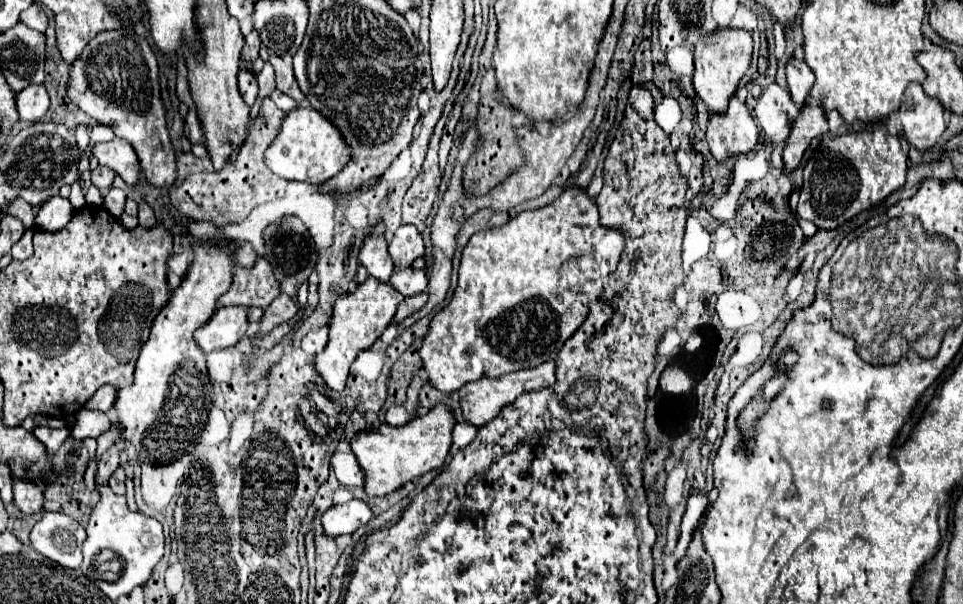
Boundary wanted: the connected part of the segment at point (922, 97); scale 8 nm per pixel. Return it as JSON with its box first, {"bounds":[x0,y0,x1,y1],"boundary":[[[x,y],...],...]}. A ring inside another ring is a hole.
{"bounds":[898,82,946,152],"boundary":[[[910,82],[906,88],[898,114],[902,120],[904,138],[920,152],[934,146],[946,130],[942,102],[926,96],[918,82]]]}

